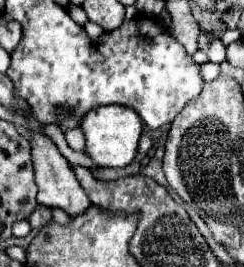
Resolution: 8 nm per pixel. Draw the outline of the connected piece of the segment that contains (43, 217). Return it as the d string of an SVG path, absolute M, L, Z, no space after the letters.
M39 205L39 207L35 207L35 211L31 213L29 223L31 223L33 229L41 229L41 225L47 225L47 223L51 221L51 217L53 217L53 215L51 215L51 209Z

